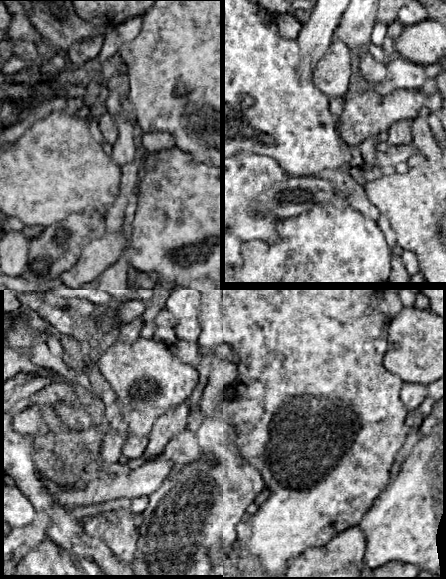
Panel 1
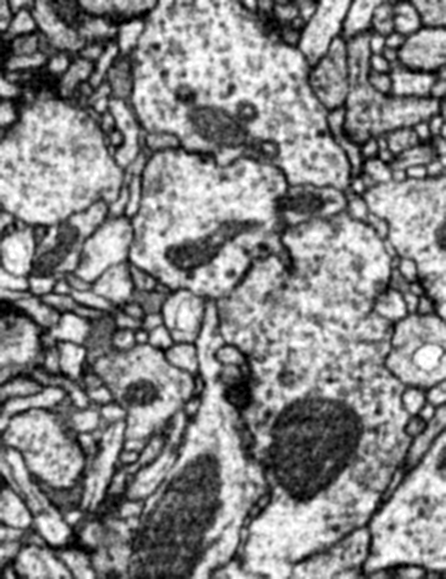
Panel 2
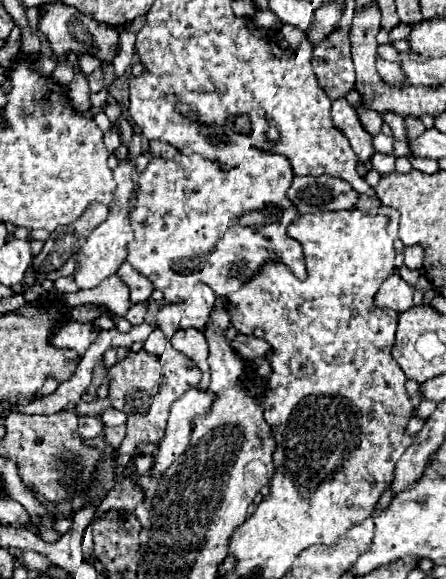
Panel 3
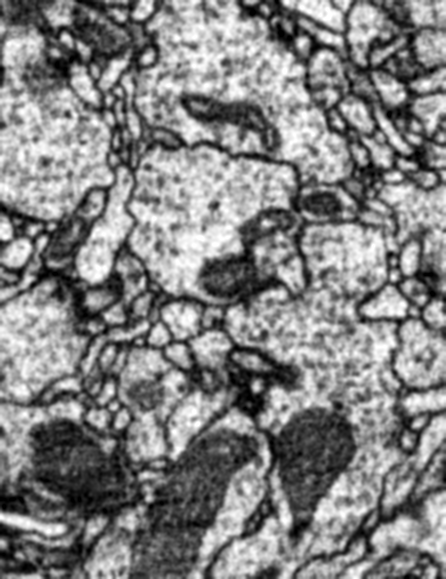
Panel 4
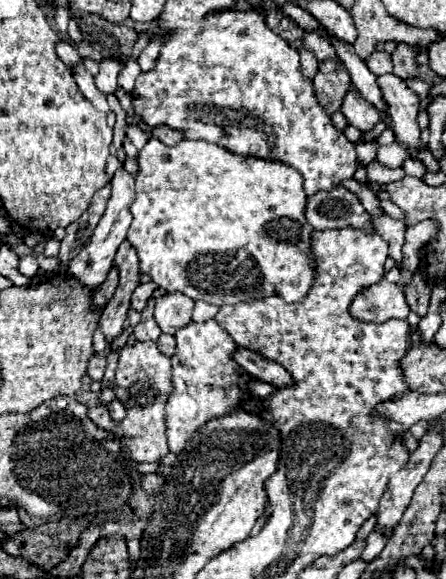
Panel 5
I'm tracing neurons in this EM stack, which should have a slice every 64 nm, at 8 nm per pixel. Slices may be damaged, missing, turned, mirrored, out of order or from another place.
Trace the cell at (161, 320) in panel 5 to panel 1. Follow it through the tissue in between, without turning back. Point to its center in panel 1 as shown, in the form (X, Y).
(185, 302)

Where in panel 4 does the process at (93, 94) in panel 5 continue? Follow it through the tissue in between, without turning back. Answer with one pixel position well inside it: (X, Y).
(85, 87)

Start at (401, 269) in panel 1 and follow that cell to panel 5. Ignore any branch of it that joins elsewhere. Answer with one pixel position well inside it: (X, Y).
(418, 293)

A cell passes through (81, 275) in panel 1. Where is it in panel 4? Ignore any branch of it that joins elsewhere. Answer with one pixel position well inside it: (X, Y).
(95, 260)

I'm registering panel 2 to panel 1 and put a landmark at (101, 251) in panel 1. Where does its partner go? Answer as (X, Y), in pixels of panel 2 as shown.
(104, 251)

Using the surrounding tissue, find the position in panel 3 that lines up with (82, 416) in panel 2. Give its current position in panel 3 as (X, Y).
(81, 423)

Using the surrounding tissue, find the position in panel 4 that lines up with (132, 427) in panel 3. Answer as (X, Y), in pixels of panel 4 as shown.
(134, 420)

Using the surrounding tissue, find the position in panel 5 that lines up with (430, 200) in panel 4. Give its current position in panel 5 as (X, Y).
(432, 196)

